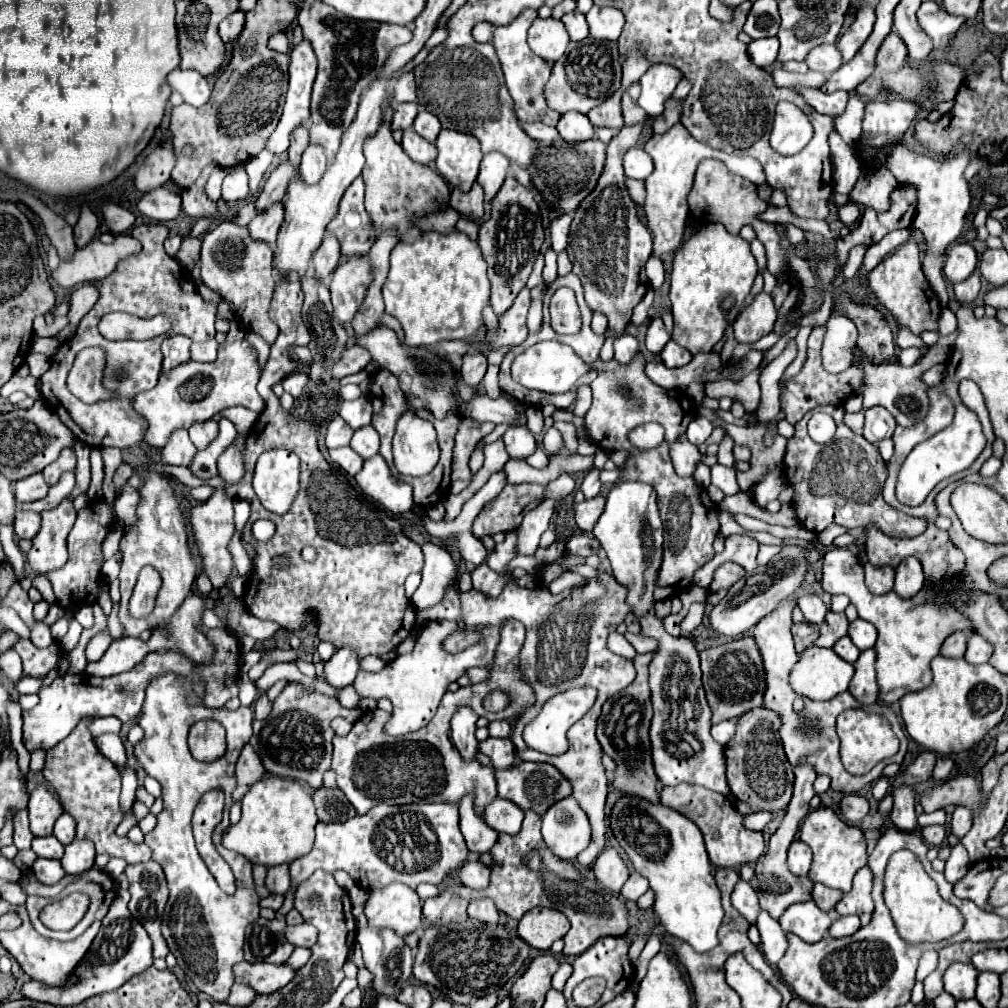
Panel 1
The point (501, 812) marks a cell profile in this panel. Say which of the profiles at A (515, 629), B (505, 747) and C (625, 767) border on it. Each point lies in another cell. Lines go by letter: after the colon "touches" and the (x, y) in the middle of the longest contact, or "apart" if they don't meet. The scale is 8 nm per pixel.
A: touches (488, 804)
B: apart
C: apart

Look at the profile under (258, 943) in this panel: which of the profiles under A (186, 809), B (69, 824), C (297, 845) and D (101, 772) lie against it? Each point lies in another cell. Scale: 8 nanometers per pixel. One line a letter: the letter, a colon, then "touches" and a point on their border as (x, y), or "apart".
A: touches (244, 936)
B: apart
C: apart
D: apart

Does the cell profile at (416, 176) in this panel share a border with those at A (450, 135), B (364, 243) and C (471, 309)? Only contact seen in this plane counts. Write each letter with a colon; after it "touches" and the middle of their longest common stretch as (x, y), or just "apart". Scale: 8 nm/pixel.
A: touches (441, 176)
B: touches (365, 207)
C: touches (412, 240)

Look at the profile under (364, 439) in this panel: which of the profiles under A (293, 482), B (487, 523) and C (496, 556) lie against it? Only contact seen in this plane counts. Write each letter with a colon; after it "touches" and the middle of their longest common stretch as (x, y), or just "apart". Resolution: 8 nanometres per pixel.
A: apart
B: apart
C: apart

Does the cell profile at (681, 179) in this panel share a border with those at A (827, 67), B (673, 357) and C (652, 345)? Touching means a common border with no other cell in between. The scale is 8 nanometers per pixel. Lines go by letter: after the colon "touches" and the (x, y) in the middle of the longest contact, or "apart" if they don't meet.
A: apart
B: apart
C: apart

